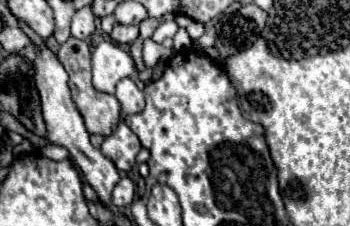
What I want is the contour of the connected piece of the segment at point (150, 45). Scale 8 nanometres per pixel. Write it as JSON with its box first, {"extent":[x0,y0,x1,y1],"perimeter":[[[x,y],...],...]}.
{"extent":[143,38,176,68],"perimeter":[[[150,38],[143,43],[143,59],[148,68],[156,66],[160,58],[168,60],[174,56],[174,54],[176,54],[176,52],[173,49],[165,48]]]}

